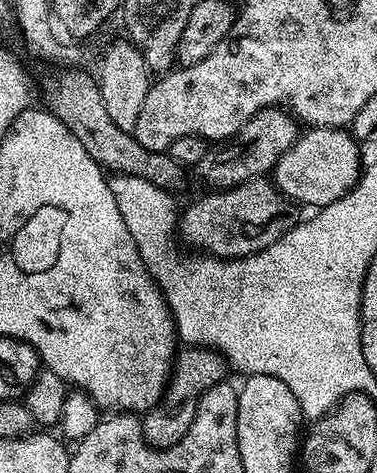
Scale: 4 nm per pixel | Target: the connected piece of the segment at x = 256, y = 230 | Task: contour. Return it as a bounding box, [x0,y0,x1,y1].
[179,176,299,259]

